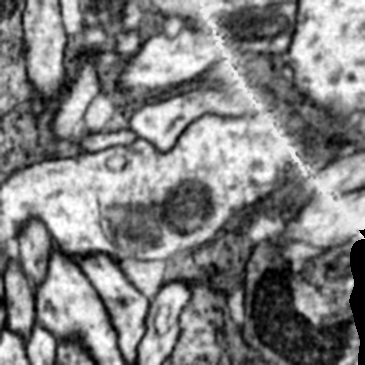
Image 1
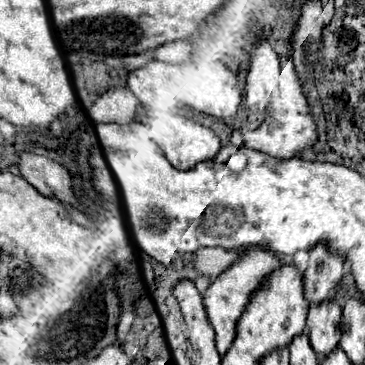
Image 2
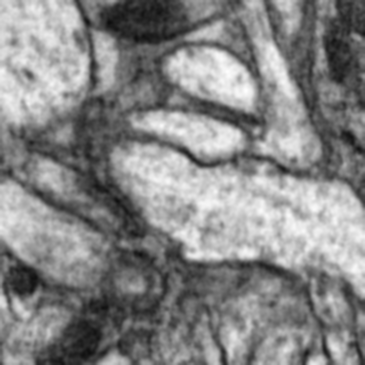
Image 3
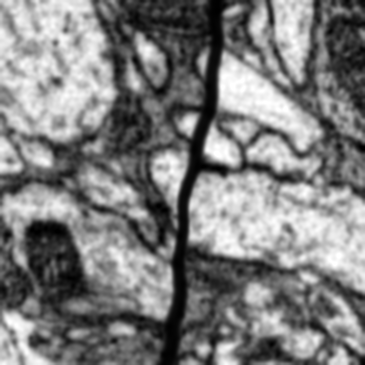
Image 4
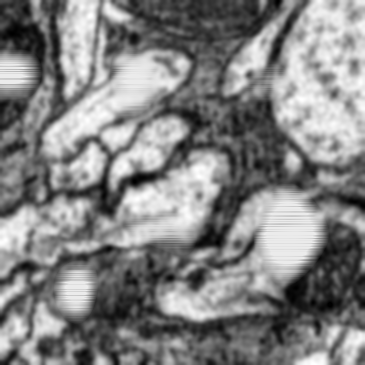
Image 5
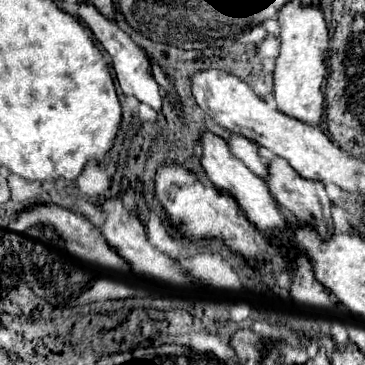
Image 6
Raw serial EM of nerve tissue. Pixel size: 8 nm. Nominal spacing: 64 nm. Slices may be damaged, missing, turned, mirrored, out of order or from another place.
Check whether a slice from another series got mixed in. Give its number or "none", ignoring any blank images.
none

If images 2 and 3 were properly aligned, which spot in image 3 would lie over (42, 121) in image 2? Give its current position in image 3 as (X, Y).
(40, 113)

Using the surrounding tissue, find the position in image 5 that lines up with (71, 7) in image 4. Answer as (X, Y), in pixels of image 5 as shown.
(320, 9)

